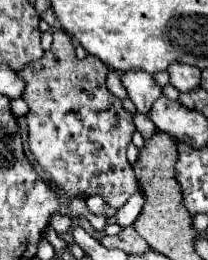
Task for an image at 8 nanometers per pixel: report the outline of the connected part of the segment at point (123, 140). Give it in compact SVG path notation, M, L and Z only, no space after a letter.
M58 29L54 31L54 43L50 51L46 51L38 61L32 61L18 73L22 73L22 77L26 79L26 91L22 99L30 105L30 113L26 115L30 149L40 167L52 179L54 187L64 197L74 197L78 193L100 195L108 201L110 207L120 209L138 189L138 179L126 159L126 149L132 143L136 127L132 115L122 107L122 101L106 87L108 67L94 55L88 55L80 61L74 53L70 37L62 29Z

